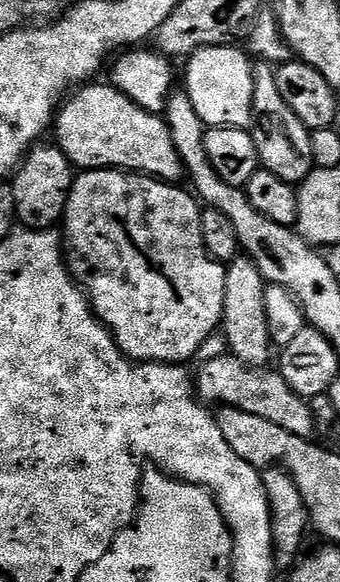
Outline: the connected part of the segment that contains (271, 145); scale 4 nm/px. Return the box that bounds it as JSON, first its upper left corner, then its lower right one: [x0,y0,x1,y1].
[248,63,316,187]

